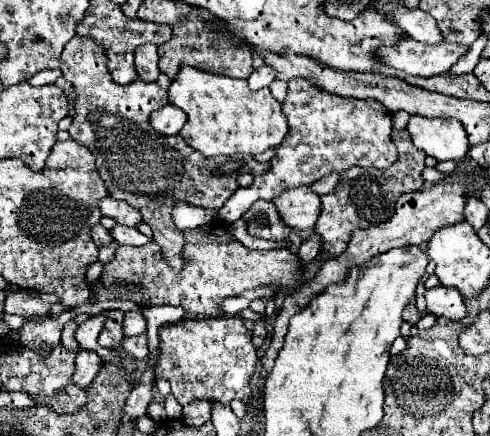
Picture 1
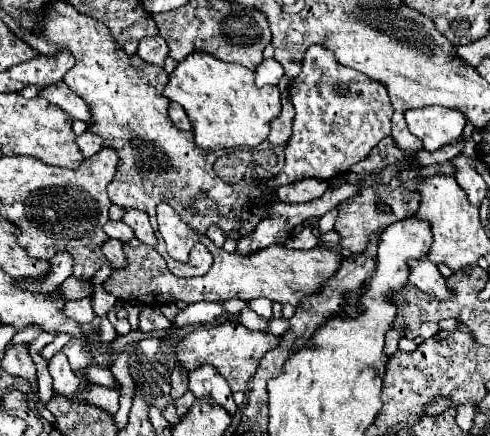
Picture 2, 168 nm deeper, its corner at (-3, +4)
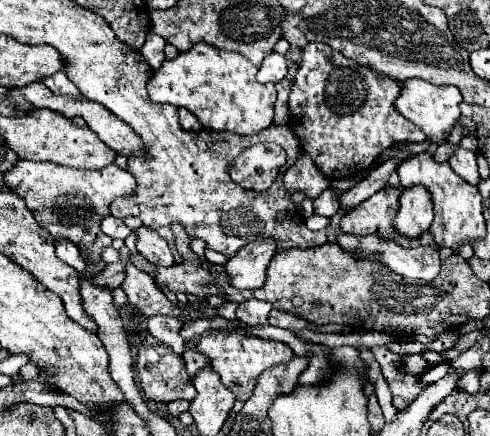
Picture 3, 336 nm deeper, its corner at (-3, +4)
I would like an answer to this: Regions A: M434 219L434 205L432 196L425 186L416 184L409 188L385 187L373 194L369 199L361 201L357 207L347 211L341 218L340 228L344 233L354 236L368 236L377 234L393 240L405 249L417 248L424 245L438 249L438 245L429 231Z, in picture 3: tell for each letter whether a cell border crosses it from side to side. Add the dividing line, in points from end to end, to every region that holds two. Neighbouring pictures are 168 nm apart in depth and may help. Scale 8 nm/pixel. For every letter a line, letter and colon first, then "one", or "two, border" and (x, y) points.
A: two, border (401, 188), (399, 207), (393, 220), (394, 227), (410, 238), (424, 233)

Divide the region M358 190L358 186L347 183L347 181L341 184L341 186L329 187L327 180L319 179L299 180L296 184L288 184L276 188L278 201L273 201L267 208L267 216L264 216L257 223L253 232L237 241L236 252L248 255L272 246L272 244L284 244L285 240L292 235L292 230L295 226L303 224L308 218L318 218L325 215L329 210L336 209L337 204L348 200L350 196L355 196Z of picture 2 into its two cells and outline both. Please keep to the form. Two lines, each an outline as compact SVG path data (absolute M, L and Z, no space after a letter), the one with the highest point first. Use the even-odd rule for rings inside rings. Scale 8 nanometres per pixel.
M305 179L296 184L288 184L276 188L278 201L284 204L301 204L318 200L329 189L327 180Z
M345 181L341 186L329 187L325 191L324 196L321 196L318 200L313 200L308 203L301 204L284 204L284 202L273 201L272 204L267 208L267 216L264 216L257 223L257 226L253 229L253 232L242 237L237 241L236 252L242 255L248 255L272 244L284 244L285 240L292 235L292 230L295 226L303 224L308 218L318 218L329 212L331 209L336 209L337 204L341 204L344 200L348 200L348 197L355 196L358 193L359 187L354 186L354 184L347 183Z

